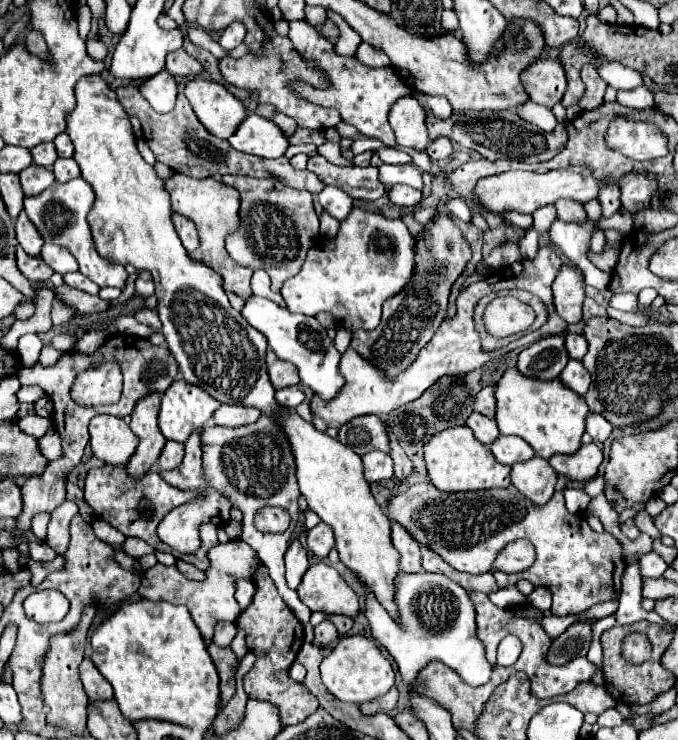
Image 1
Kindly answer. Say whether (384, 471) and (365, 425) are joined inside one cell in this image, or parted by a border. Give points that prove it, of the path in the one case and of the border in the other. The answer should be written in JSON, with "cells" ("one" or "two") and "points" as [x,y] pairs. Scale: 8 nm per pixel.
{"cells":"two","points":[[361,457],[364,456],[364,454],[368,454],[368,452],[373,452],[374,450],[381,450],[382,452],[390,453]]}

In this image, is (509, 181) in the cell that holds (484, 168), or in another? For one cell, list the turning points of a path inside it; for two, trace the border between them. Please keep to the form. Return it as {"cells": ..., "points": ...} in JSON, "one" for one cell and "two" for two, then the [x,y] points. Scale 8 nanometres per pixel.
{"cells":"two","points":[[477,200],[475,197],[475,187],[481,179],[488,176],[497,176],[512,170],[524,170]]}

